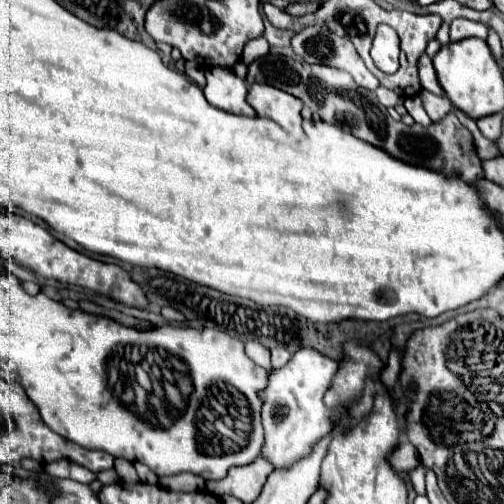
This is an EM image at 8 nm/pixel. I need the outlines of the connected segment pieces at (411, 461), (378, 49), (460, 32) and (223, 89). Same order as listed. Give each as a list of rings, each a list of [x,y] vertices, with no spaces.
[[[402,438],[402,442],[398,444],[398,448],[392,452],[390,456],[390,464],[398,470],[398,472],[404,472],[404,470],[414,470],[416,466],[420,466],[420,454],[418,450],[406,440]]]
[[[386,24],[378,25],[370,54],[374,64],[382,72],[388,72],[388,74],[396,72],[398,70],[398,56],[400,56],[398,34]]]
[[[456,18],[450,24],[450,40],[464,40],[470,36],[478,36],[478,38],[486,38],[488,28],[482,22],[474,22],[474,20],[466,20],[466,18]]]
[[[220,66],[208,68],[206,80],[208,82],[204,88],[204,96],[212,106],[238,116],[250,116],[250,118],[256,116],[254,108],[246,100],[248,88],[244,80],[238,78],[232,68],[220,68]]]

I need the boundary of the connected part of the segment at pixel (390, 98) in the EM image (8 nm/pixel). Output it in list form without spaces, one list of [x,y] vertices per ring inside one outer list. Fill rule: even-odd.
[[[382,86],[376,90],[376,96],[378,96],[380,104],[384,104],[386,108],[394,108],[402,102],[402,98],[394,90],[388,90],[388,88],[382,88]]]

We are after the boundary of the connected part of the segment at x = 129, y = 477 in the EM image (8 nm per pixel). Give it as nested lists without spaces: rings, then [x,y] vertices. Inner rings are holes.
[[[116,458],[114,470],[118,472],[120,480],[124,480],[124,482],[138,482],[138,474],[136,474],[136,470],[134,470],[132,462],[128,462],[128,460],[122,460],[122,458]]]

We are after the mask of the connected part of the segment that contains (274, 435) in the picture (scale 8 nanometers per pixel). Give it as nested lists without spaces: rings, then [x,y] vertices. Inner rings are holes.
[[[302,348],[286,366],[268,370],[268,386],[260,392],[264,426],[264,446],[260,456],[266,458],[276,470],[290,468],[294,462],[310,456],[314,446],[330,434],[334,416],[326,410],[322,398],[332,382],[332,376],[336,374],[336,368],[338,362],[312,348]]]

